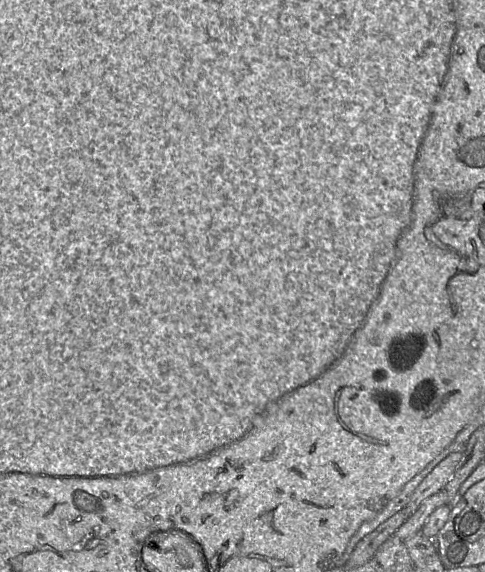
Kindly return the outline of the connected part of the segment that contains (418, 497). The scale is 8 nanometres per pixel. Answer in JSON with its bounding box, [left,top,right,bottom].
[404,451,463,516]

